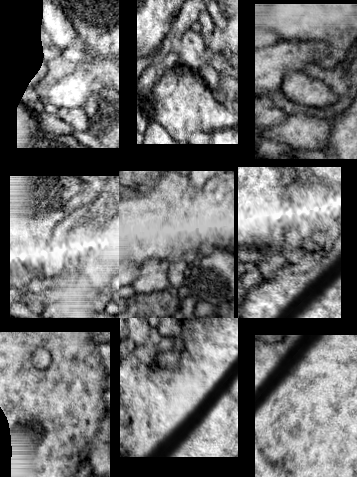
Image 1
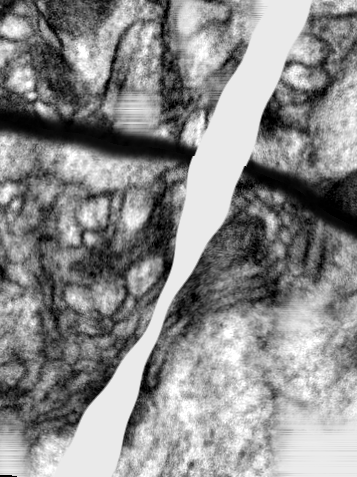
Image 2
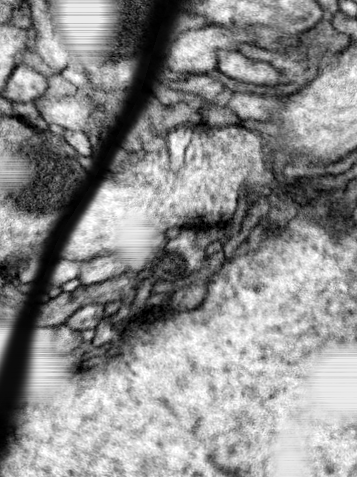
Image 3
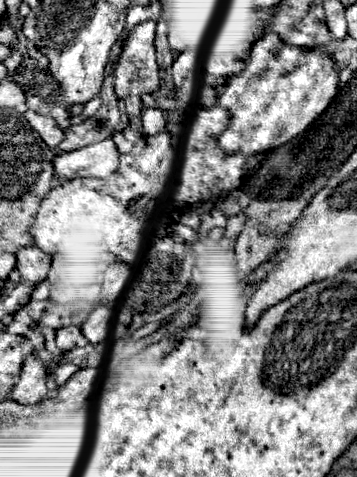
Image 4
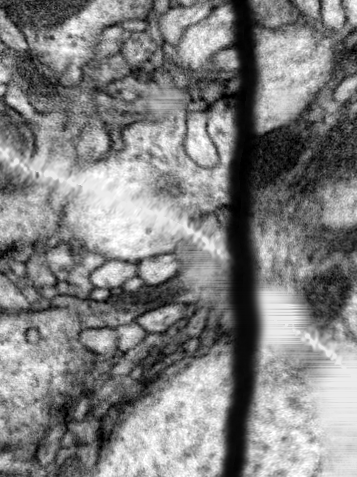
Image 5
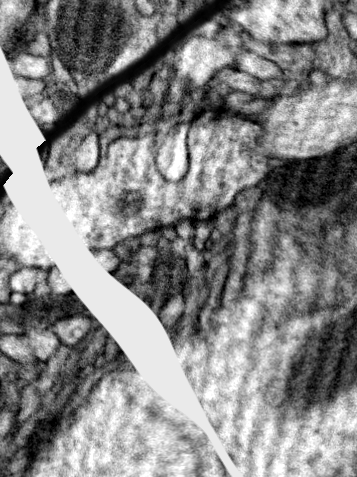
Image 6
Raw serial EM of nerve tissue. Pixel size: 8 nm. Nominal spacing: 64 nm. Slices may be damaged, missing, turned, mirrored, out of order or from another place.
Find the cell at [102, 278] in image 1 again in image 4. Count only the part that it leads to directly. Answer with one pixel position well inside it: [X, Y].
[32, 265]

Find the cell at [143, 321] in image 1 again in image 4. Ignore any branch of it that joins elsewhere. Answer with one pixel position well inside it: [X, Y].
[97, 328]

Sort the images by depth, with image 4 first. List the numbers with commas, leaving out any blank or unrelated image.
4, 2, 6, 5, 3, 1

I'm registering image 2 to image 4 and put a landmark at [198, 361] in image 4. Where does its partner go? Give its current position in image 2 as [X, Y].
[263, 337]

